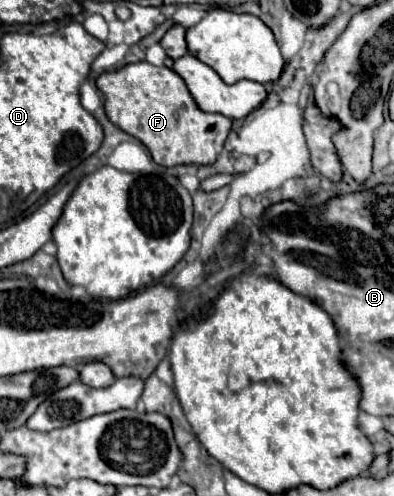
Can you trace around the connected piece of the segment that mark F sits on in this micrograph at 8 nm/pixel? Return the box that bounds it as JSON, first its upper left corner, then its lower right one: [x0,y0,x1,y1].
[97,61,231,167]

